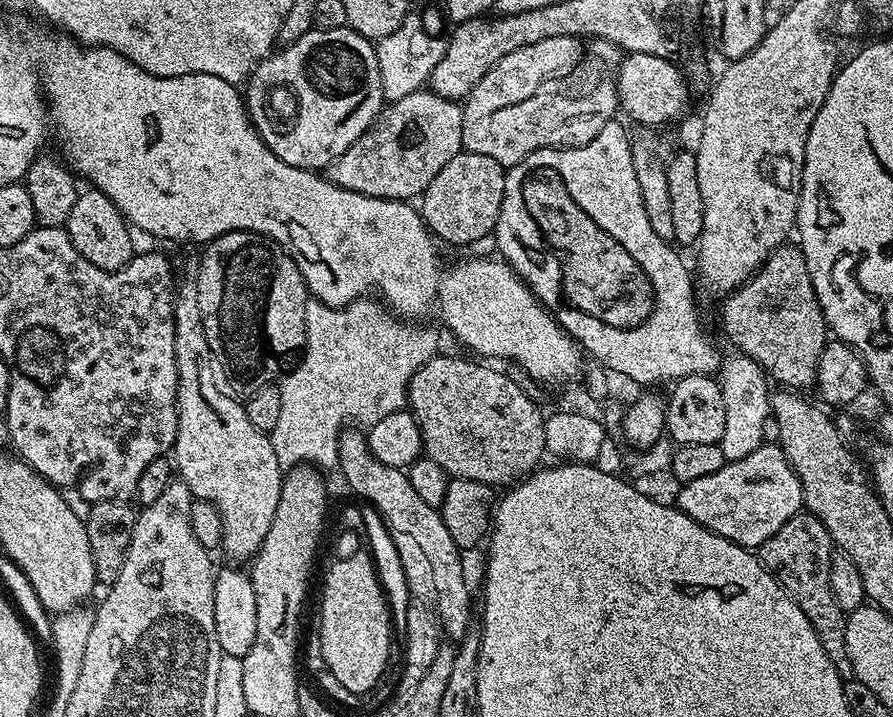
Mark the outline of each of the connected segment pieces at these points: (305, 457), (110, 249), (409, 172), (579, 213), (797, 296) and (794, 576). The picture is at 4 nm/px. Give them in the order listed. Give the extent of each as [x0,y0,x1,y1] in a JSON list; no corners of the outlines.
[[270,296,440,470],[66,187,138,272],[326,90,464,201],[494,118,722,384],[720,242,830,390],[758,510,853,681]]

